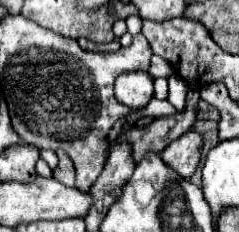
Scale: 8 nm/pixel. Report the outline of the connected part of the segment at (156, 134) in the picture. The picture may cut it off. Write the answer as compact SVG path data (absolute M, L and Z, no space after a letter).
M189 90L185 112L157 118L147 128L133 128L131 132L119 136L119 140L127 140L127 144L131 144L131 152L135 152L135 164L139 164L139 160L147 156L147 152L163 152L165 146L169 146L181 134L189 132L195 122L197 102L199 90Z

